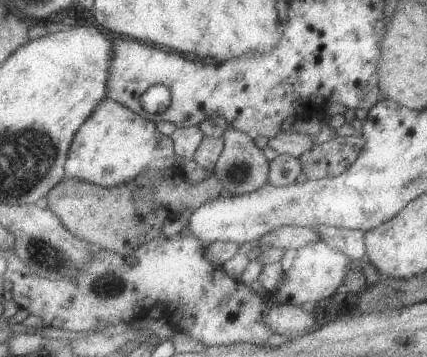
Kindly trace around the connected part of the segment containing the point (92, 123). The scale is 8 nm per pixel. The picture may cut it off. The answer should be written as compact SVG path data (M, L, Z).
M105 98L76 134L68 156L66 173L68 177L80 181L111 187L143 175L150 169L170 171L176 155L175 141L172 141L171 136L160 133L155 121L142 117L113 99Z

